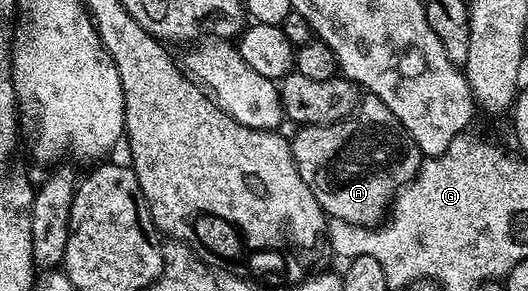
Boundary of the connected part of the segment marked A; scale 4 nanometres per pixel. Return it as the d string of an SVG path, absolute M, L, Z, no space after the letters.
M365 95L345 120L333 124L305 124L291 137L292 157L310 186L324 215L351 224L376 226L385 219L397 192L411 182L422 163L422 153L406 126L394 118L390 106Z

